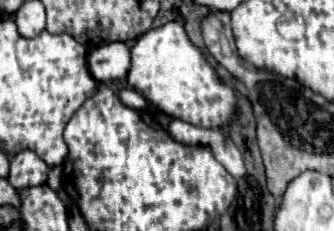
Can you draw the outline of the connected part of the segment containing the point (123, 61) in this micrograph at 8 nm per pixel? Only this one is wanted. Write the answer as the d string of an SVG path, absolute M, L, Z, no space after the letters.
M110 42L88 54L88 70L100 80L118 80L128 74L130 68L130 46L126 42Z

